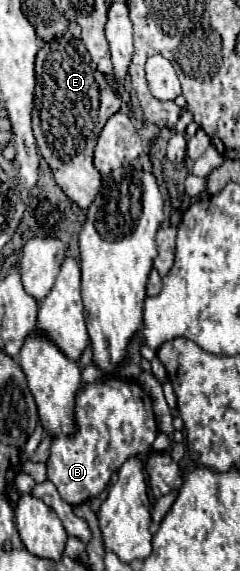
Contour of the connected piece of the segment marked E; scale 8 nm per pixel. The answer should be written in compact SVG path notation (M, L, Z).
M71 36L55 38L37 54L37 88L33 110L33 132L41 156L53 170L61 190L83 210L91 206L101 190L101 174L93 166L93 150L97 138L115 112L123 108L123 100L99 72L81 40Z

